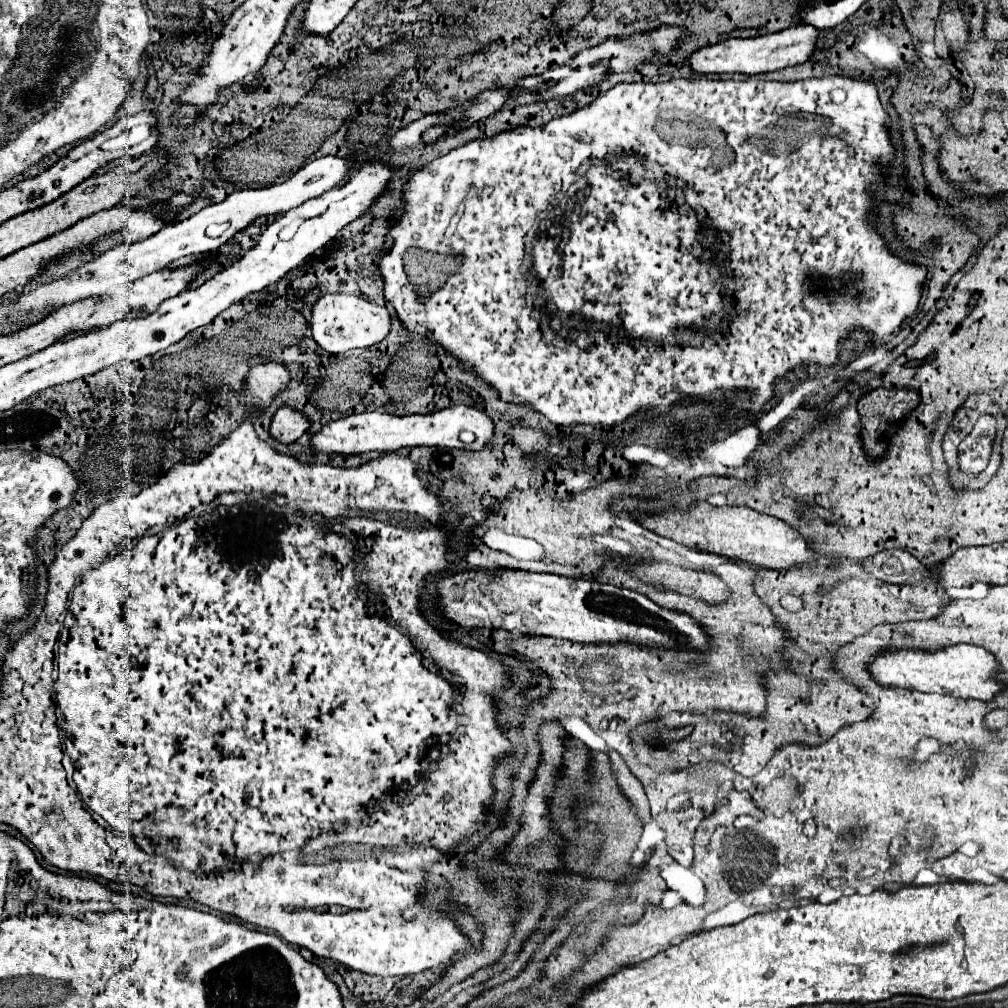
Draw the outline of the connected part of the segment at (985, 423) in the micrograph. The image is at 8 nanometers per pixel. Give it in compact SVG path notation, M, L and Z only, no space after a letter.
M991 414L979 416L973 430L961 438L959 448L957 448L959 450L957 462L959 462L961 474L977 476L987 468L995 436L997 436L995 416Z

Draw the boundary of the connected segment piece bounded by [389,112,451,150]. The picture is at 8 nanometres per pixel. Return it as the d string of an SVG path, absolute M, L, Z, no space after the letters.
M445 112L445 114L429 114L429 116L423 116L415 122L411 122L407 128L399 130L391 140L391 148L393 150L401 150L401 148L419 148L421 144L421 132L437 122L447 122L451 120L451 112Z

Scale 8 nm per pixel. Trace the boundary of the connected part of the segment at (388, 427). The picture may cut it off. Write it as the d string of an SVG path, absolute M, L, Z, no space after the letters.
M449 406L433 414L411 414L411 416L391 416L383 412L363 412L351 414L333 422L327 422L319 432L309 438L309 454L363 454L363 452L393 452L411 446L443 446L443 448L465 448L481 450L485 442L493 436L493 422L483 412L471 406Z

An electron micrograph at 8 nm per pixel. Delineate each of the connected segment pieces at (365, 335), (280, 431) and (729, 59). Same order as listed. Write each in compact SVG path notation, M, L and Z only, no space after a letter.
M325 294L313 302L309 326L317 346L325 348L327 354L343 354L353 348L369 348L379 344L391 330L391 316L385 306L365 300L363 296Z
M283 406L273 416L273 438L281 444L293 444L309 428L309 420L295 408Z
M791 26L777 34L767 34L759 38L729 38L725 42L699 48L689 56L689 68L695 74L723 74L740 72L773 72L787 66L801 64L809 60L815 50L815 42L821 36L821 30L813 26Z

